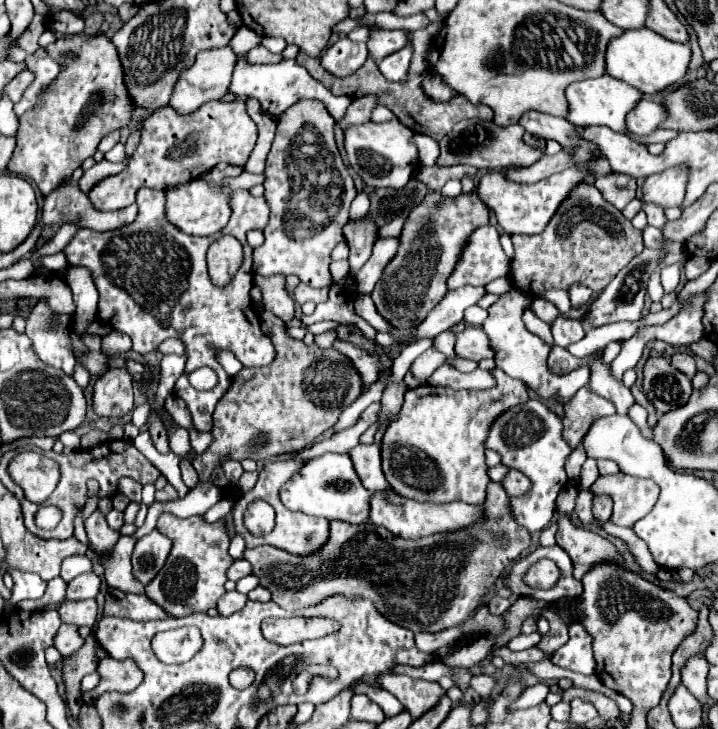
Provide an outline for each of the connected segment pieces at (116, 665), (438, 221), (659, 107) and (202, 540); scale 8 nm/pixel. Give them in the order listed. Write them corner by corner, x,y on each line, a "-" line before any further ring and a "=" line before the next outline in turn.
104,656
98,662
98,674
100,674
100,684
94,690
82,694
82,700
86,704
96,702
96,698
102,692
112,692
112,690
130,692
144,680
144,672
138,668
138,664
132,658
114,660
110,656
=
440,192
426,196
408,216
400,234
400,248
396,258
386,266
382,280
372,292
378,312
396,328
410,328
420,324
428,312
446,296
446,280
452,274
466,238
474,228
488,224
490,212
486,204
472,194
456,198
442,198
=
640,100
638,106
628,114
626,124
638,136
648,136
660,128
660,124
668,118
668,110
664,104
656,104
652,100
=
160,514
156,528
172,540
172,550
164,568
146,586
146,596
174,618
190,616
192,612
208,612
214,608
218,598
226,592
226,572
234,562
228,554
230,534
226,528
226,518
210,524
202,516
178,518
174,514

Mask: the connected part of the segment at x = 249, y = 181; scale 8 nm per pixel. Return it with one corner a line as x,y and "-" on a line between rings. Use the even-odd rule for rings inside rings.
242,172
238,178
230,178
226,180
226,188
252,188
258,182
264,182
264,174
250,174
250,172

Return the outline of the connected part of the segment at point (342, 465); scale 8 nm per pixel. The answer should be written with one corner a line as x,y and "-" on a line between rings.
324,454
320,458
308,460
302,470
282,488
282,502
286,508
322,516
328,520
344,520
348,524
368,524
368,508
372,494
362,486
360,478
356,476
354,464
348,454

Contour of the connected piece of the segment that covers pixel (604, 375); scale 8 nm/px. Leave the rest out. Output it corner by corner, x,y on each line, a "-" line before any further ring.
592,360
592,376
590,376
590,390
606,400
610,400
616,408
616,414
628,414
630,406
634,404
634,396
630,390
612,378
610,368
602,360

